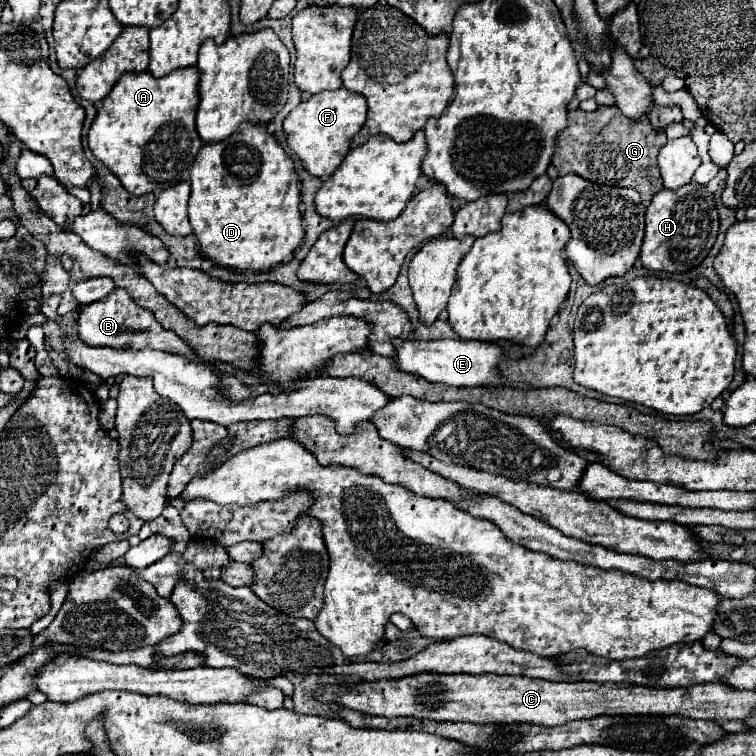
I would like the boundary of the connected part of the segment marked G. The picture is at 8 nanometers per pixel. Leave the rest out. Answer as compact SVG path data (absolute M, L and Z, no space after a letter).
M600 107L594 113L576 109L574 113L568 113L568 129L564 129L558 137L552 165L560 175L574 173L610 187L632 187L642 195L642 201L648 203L664 189L656 157L666 141L666 135L656 133L648 119L636 123L624 117L616 107Z

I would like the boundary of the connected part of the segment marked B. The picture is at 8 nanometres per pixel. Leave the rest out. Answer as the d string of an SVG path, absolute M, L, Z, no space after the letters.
M114 289L104 299L98 299L80 309L78 337L84 343L94 347L114 347L114 349L150 347L150 349L162 349L168 353L186 355L186 357L196 357L196 353L176 333L162 329L162 325L152 317L152 313L148 313L146 309L140 309L124 289Z

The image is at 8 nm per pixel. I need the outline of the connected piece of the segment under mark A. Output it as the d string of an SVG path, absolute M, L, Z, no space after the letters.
M184 67L172 71L160 79L146 73L126 73L102 101L98 115L88 133L88 147L98 161L102 161L128 189L128 193L142 197L154 193L156 189L164 191L180 181L190 181L190 169L194 165L196 153L202 147L202 139L196 131L194 117L198 109L198 69Z

